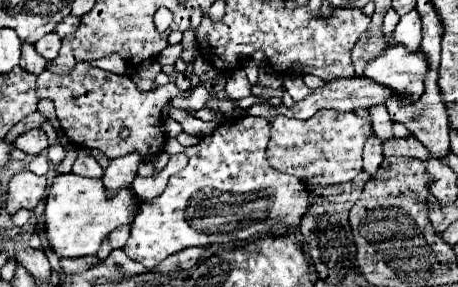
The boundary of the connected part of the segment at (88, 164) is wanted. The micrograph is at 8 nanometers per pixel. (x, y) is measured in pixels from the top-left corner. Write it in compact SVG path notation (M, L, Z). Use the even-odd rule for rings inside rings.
M81 152L72 166L72 172L85 177L102 177L104 175L104 169L98 165L98 161L91 154L81 154Z

